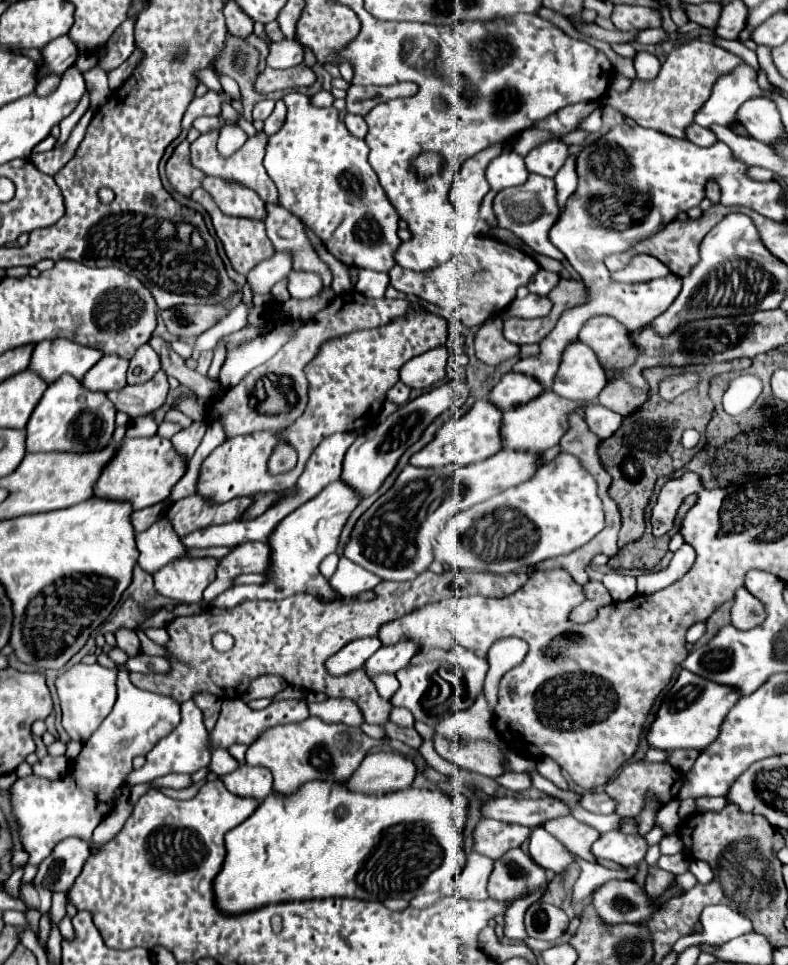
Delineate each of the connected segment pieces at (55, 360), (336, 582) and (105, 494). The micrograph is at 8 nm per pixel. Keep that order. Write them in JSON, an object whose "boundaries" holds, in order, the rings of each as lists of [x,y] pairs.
{"boundaries":[[[[43,340],[35,344],[27,370],[35,372],[47,384],[53,384],[63,374],[83,380],[101,356],[103,354],[99,354],[99,350],[79,346],[71,340]]],[[[339,558],[339,566],[335,570],[335,574],[329,578],[331,586],[343,596],[355,596],[377,586],[381,578],[375,574],[369,574],[367,570],[363,570],[359,564],[351,562],[349,558]]],[[[125,438],[101,472],[103,474],[93,486],[93,496],[115,502],[129,502],[133,510],[141,510],[169,498],[171,488],[185,474],[185,460],[173,450],[167,438]]]]}

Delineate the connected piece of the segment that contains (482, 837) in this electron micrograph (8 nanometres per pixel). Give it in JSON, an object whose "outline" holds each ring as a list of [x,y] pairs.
{"outline":[[[479,820],[477,828],[473,830],[473,850],[497,860],[511,848],[519,848],[523,840],[529,836],[527,826],[499,822],[499,820]]]}

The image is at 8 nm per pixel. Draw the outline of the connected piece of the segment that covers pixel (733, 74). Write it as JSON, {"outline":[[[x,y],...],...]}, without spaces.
{"outline":[[[741,62],[729,74],[717,78],[711,88],[709,100],[695,112],[695,122],[699,126],[733,126],[737,108],[753,96],[763,96],[757,84],[757,72],[753,70],[753,66]]]}

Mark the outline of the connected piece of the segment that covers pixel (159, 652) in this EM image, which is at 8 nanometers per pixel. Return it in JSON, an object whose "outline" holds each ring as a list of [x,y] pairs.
{"outline":[[[141,631],[137,632],[137,634],[141,640],[142,653],[150,656],[167,656],[168,652],[165,647],[155,644],[145,636],[145,633],[141,634]]]}

